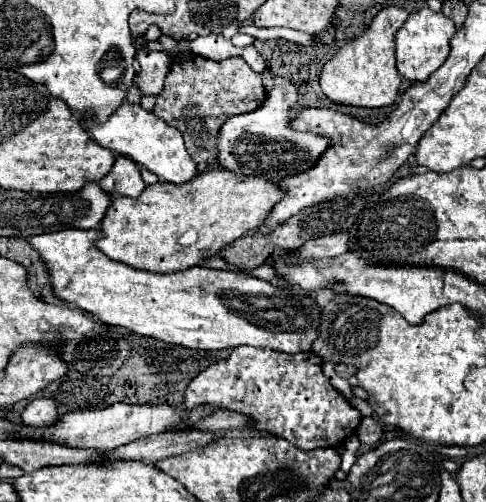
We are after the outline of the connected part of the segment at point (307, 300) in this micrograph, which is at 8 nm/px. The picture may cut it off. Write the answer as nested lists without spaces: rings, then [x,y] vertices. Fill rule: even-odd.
[[[62,229],[56,233],[30,237],[28,243],[42,255],[42,261],[50,269],[50,281],[54,285],[56,297],[84,309],[86,313],[96,315],[108,325],[120,325],[142,337],[154,337],[164,343],[204,351],[220,351],[250,345],[270,347],[282,353],[304,353],[310,351],[312,341],[318,339],[322,311],[318,303],[304,291],[296,291],[292,287],[278,287],[240,271],[216,271],[208,267],[190,267],[186,271],[174,271],[166,275],[140,271],[102,255],[102,251],[98,251],[96,247],[96,239],[100,237],[102,233],[98,229]]]

